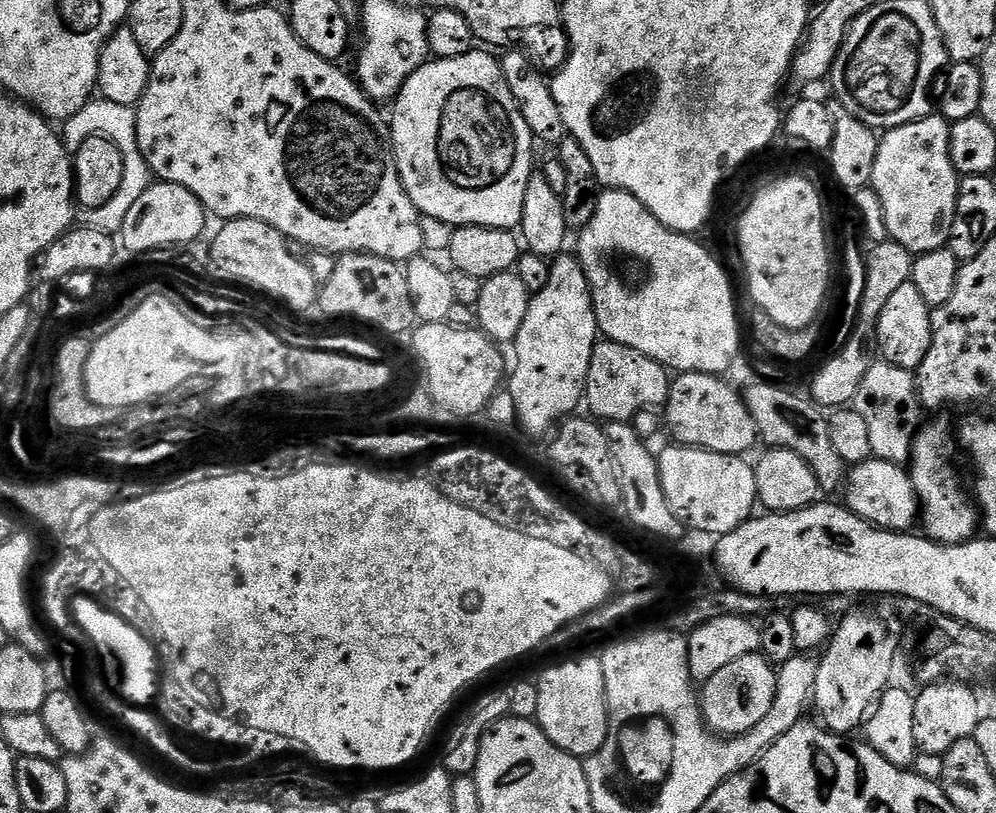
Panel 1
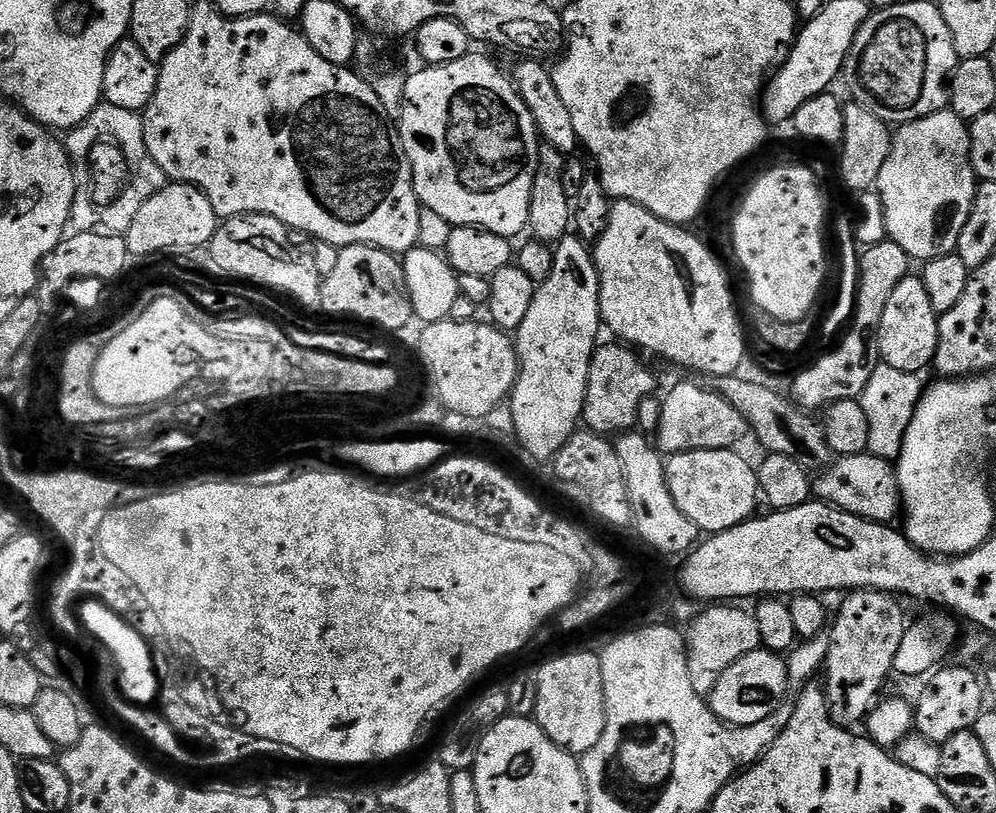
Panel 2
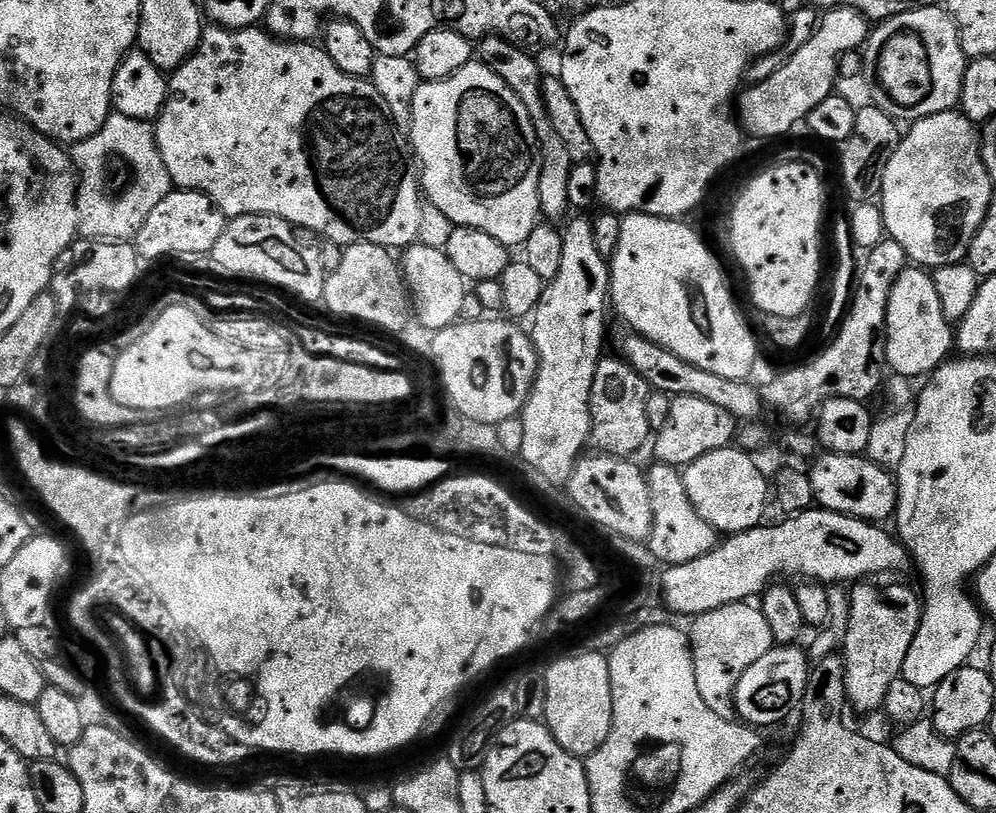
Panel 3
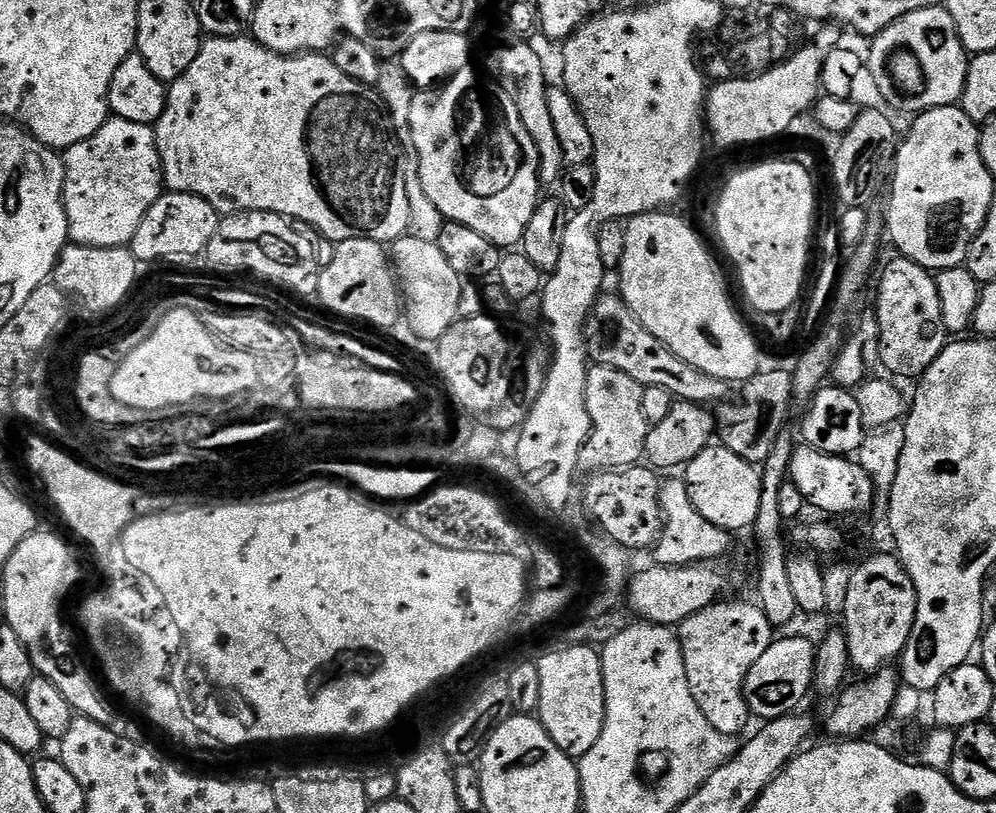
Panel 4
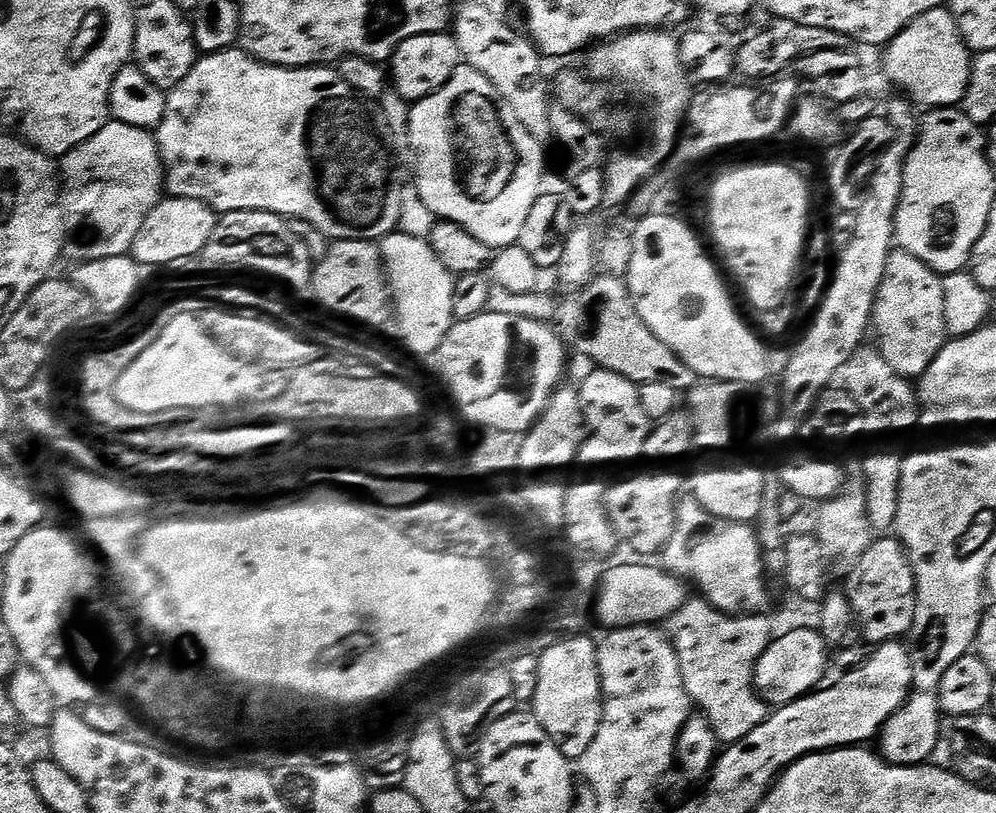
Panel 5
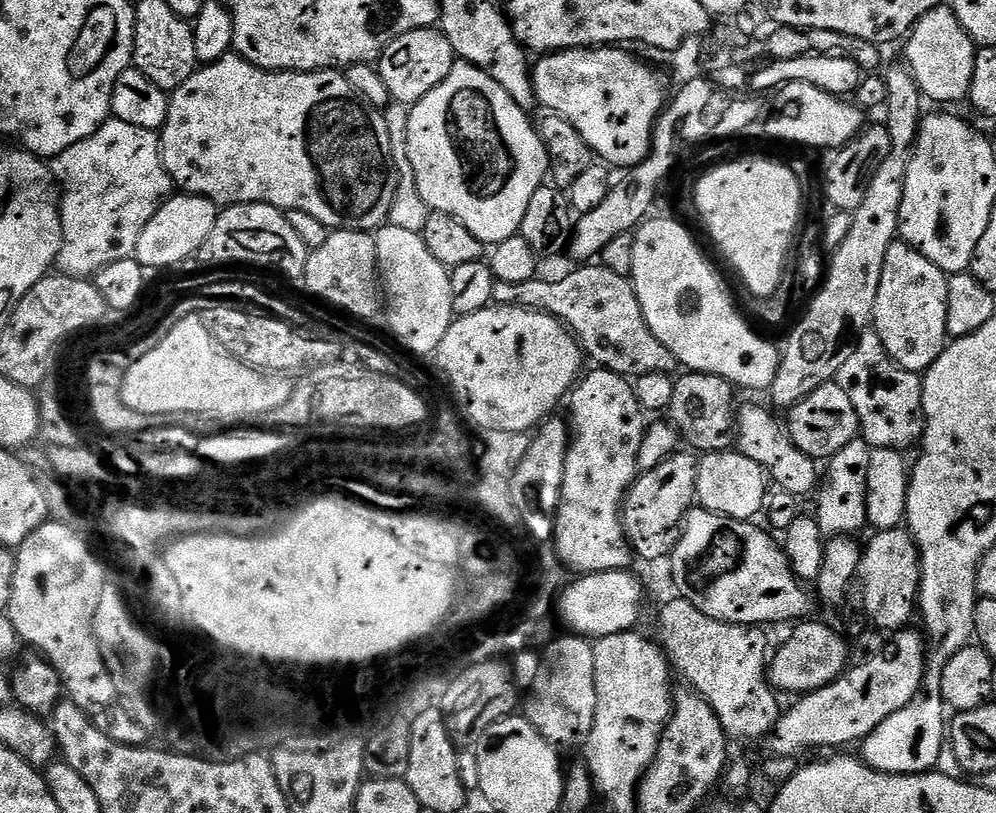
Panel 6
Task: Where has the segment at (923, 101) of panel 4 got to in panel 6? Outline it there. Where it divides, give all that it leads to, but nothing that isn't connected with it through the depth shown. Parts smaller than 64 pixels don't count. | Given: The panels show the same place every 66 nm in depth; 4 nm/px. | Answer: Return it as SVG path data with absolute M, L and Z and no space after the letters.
M951 7L935 8L927 12L912 29L904 46L904 52L908 55L906 67L912 71L912 77L927 99L929 96L937 100L940 106L952 106L948 104L955 100L968 100L978 46L968 37L966 30L962 30L962 22L958 22Z

